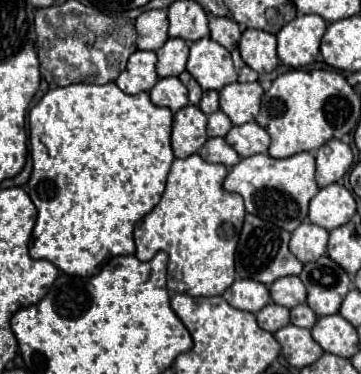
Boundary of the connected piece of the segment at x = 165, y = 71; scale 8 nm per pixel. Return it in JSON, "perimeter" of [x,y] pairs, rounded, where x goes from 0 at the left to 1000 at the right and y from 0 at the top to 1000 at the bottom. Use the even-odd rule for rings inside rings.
{"perimeter":[[[465,104],[438,136],[438,174],[432,195],[438,206],[471,206],[499,201],[515,184],[521,163],[521,120],[510,104]]]}

